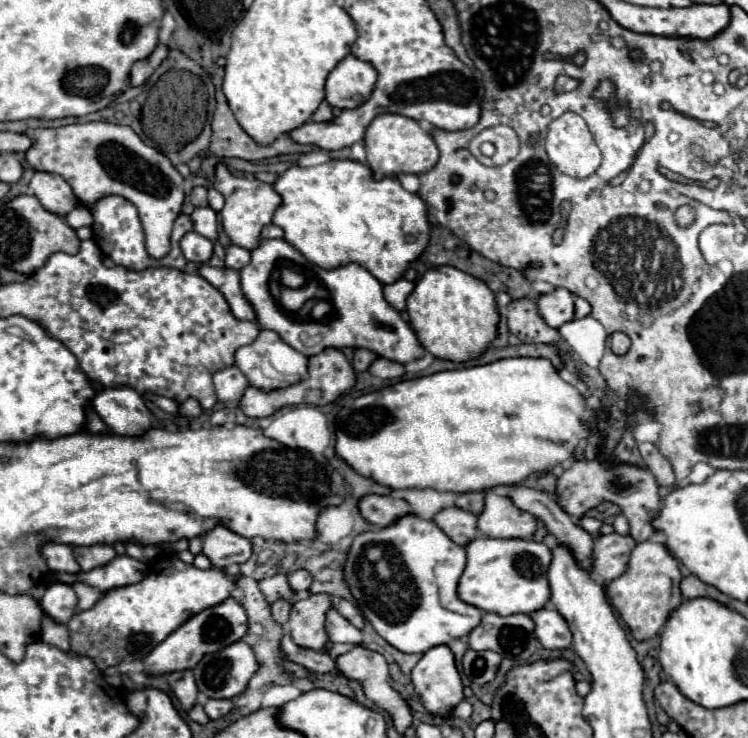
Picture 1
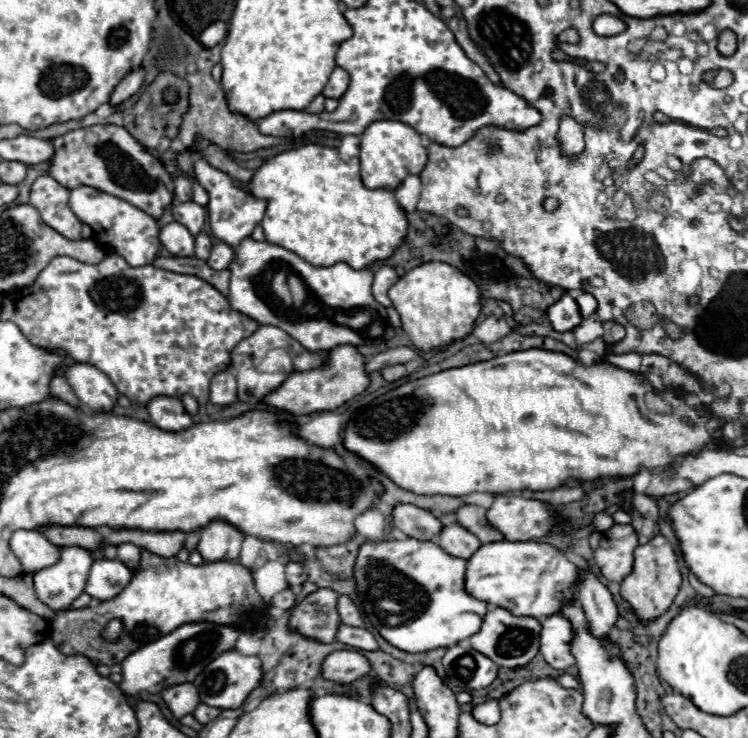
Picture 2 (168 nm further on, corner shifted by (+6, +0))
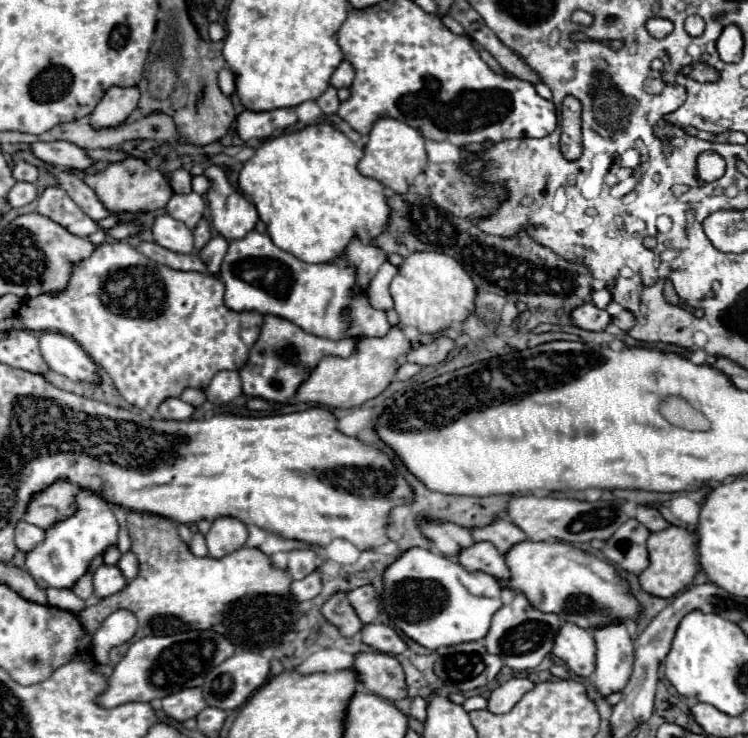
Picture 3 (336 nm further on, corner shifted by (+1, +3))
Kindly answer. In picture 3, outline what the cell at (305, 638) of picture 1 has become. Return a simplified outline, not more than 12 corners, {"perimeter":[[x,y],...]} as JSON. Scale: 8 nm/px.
{"perimeter":[[343,592],[321,606],[327,622],[343,636],[359,636],[363,622]]}

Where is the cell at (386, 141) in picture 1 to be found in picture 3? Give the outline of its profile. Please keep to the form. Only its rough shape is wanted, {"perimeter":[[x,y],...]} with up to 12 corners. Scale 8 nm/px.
{"perimeter":[[381,118],[359,172],[405,194],[427,166],[417,128]]}

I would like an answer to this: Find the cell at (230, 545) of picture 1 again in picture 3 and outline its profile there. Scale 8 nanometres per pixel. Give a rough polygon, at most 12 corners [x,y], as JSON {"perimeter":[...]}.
{"perimeter":[[217,518],[205,536],[209,556],[223,558],[245,546],[247,526]]}

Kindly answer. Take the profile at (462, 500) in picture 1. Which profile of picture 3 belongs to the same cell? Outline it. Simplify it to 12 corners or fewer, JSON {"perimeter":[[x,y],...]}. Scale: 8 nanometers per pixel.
{"perimeter":[[497,516],[471,528],[475,542],[491,542],[501,554],[527,540],[509,518]]}

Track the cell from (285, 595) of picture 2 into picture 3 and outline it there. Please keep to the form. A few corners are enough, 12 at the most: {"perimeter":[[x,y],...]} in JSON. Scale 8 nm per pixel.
{"perimeter":[[319,572],[291,582],[297,602],[315,598],[321,592]]}

